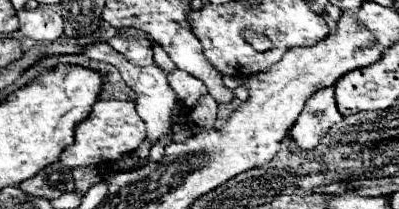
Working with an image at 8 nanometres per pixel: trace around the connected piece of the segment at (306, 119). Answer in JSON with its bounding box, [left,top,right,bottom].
[289,88,343,148]

